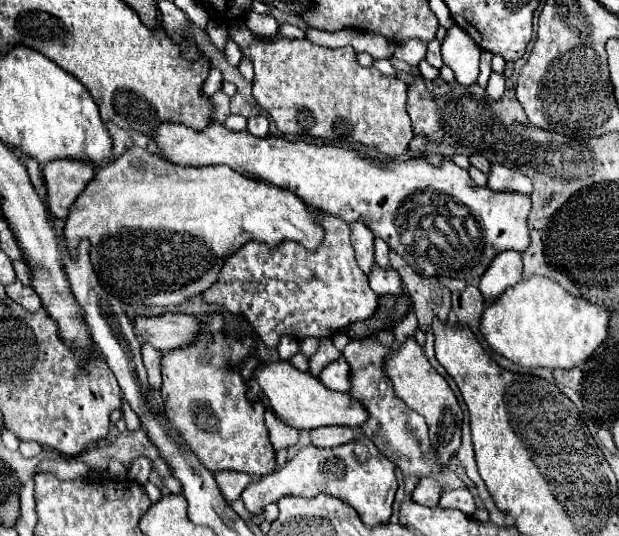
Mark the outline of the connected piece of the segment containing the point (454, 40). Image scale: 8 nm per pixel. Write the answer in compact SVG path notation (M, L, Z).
M460 27L448 29L448 35L442 43L442 59L454 71L456 81L462 85L472 85L478 79L478 59L480 47L472 43L470 35Z

